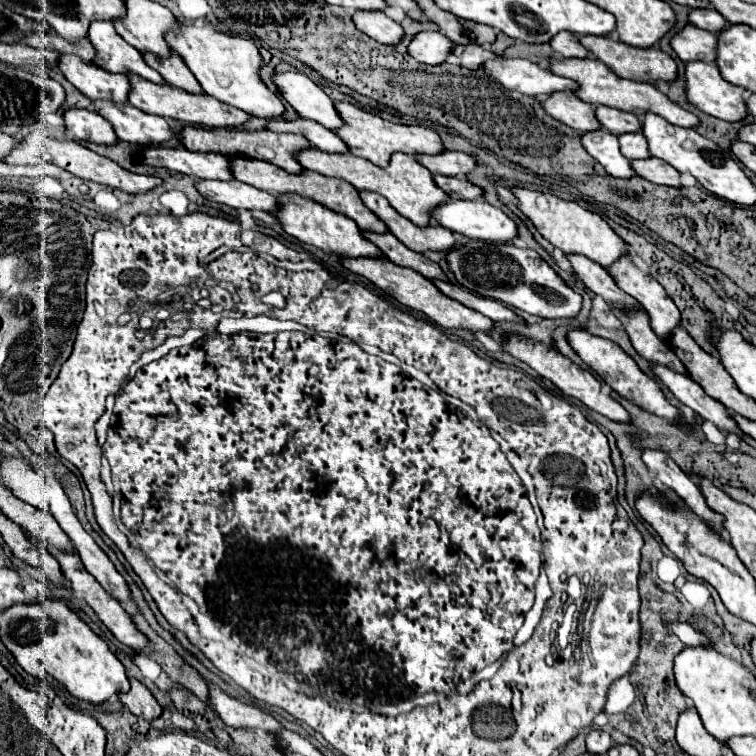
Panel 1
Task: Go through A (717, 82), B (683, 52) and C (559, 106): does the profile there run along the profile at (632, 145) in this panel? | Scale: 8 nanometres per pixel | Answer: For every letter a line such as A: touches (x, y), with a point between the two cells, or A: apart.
A: apart
B: apart
C: apart

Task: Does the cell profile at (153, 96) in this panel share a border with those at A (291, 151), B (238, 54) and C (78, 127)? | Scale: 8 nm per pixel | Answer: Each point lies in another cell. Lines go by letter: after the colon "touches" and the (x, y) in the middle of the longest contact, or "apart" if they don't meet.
A: touches (221, 128)
B: touches (227, 103)
C: apart

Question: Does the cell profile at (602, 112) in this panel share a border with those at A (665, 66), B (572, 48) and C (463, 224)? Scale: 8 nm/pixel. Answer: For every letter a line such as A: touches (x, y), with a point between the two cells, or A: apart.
A: apart
B: apart
C: apart

